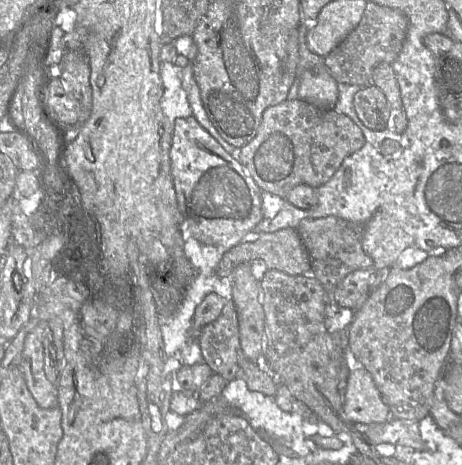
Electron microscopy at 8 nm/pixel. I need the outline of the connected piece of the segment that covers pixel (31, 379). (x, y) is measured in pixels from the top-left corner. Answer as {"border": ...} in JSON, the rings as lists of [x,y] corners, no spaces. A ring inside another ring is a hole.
{"border":[[[39,321],[27,334],[18,367],[26,385],[37,404],[43,409],[57,407],[58,387],[52,384],[44,371],[44,338],[47,337],[48,322]]]}

